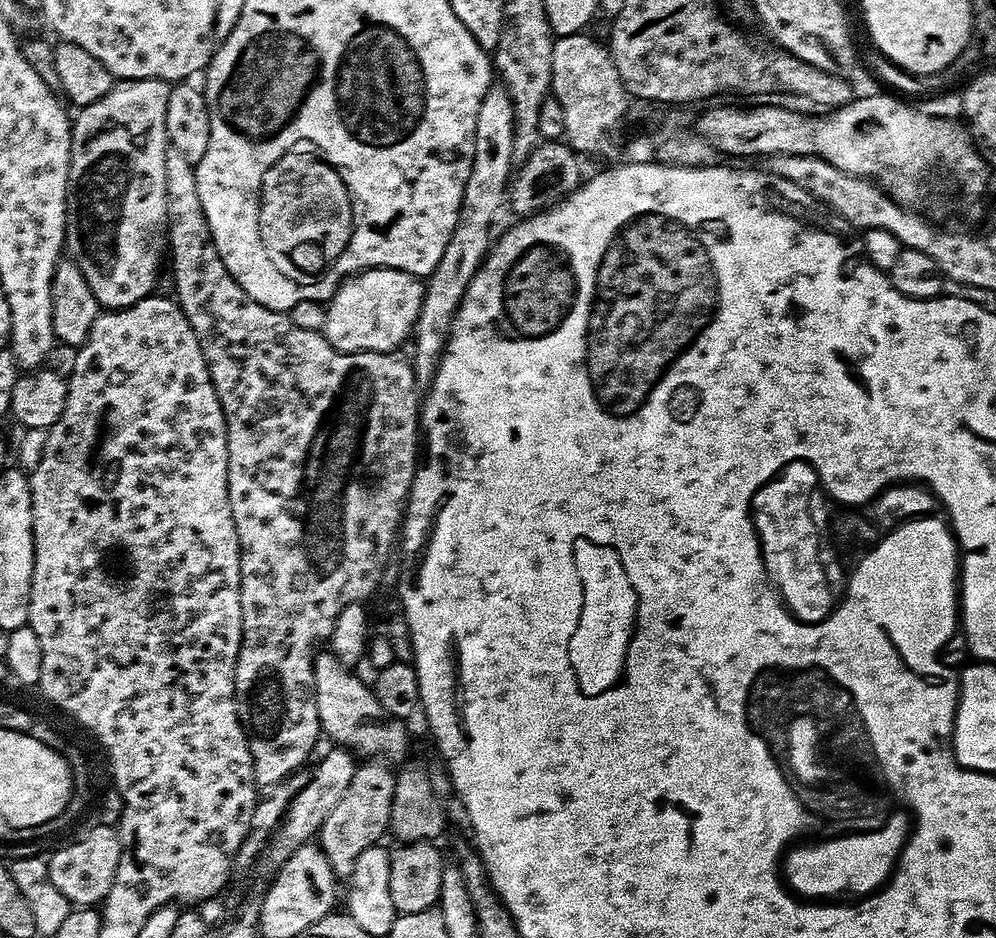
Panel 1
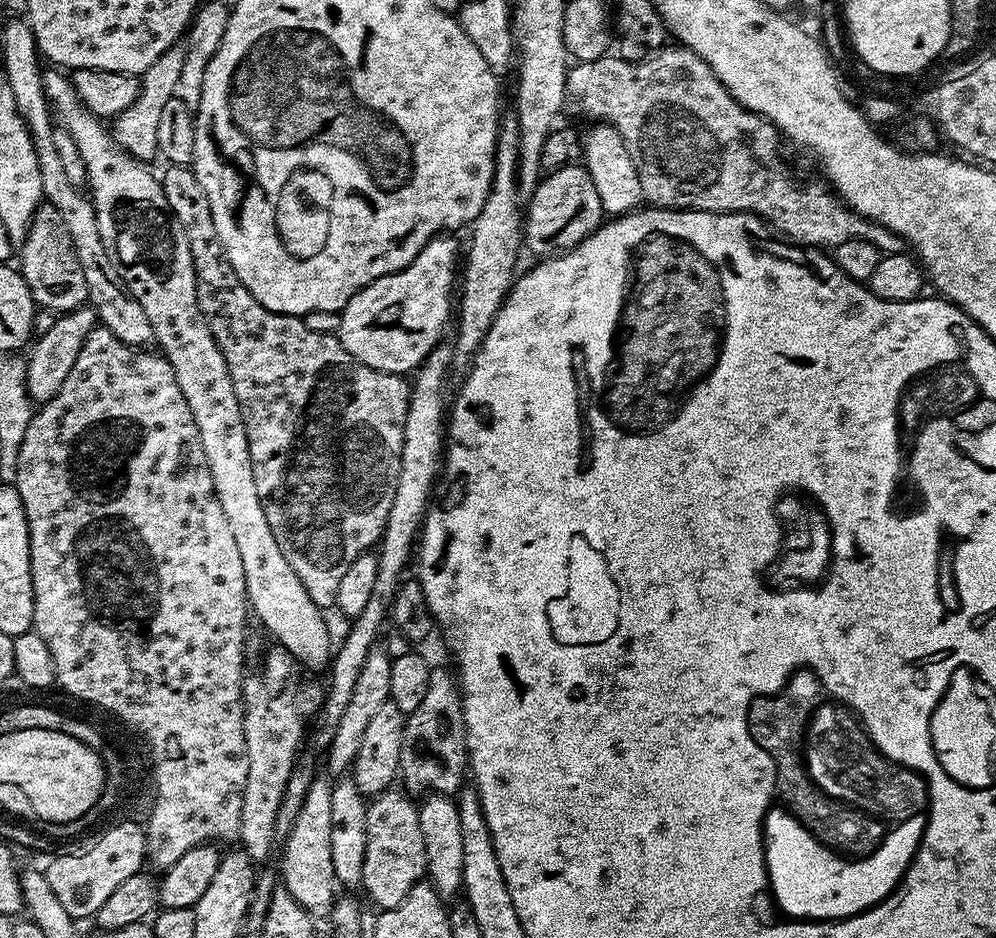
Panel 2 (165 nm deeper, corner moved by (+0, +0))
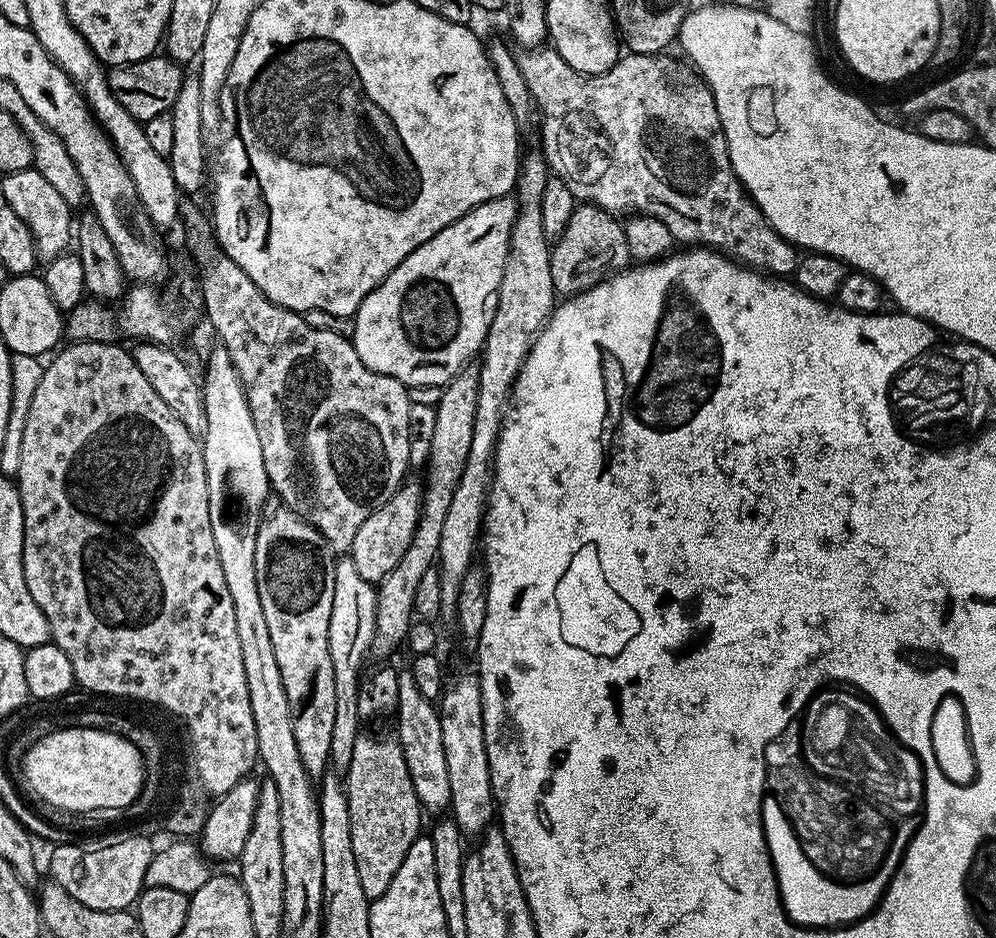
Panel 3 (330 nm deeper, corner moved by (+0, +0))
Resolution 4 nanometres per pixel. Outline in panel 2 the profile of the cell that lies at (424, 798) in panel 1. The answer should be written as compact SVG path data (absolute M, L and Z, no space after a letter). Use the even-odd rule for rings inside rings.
M433 667L430 674L430 687L419 706L407 713L402 730L402 758L400 759L399 779L405 793L416 798L423 798L429 794L455 797L465 787L468 767L468 739L464 725L464 698L460 694L458 676L451 667Z

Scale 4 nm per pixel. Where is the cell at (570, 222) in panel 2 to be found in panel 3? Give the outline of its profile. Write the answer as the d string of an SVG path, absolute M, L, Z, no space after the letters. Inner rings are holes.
M577 203L574 214L570 214L570 222L566 222L566 230L555 237L550 251L550 278L554 278L554 290L564 298L594 287L598 282L596 268L624 270L630 264L623 223L596 204Z

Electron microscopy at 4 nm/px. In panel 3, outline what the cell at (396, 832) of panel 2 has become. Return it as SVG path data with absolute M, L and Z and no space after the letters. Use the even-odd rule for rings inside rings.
M362 734L357 738L354 742L354 758L350 760L346 773L346 791L350 806L350 839L354 841L354 859L358 862L358 878L362 881L362 890L366 890L369 901L377 900L379 896L386 894L390 882L394 882L394 874L398 874L398 866L402 866L402 858L406 858L406 850L414 846L416 837L422 832L420 828L422 809L418 802L418 794L414 794L414 782L410 782L410 770L406 766L400 741L395 738L387 740L384 736L368 736L368 734Z

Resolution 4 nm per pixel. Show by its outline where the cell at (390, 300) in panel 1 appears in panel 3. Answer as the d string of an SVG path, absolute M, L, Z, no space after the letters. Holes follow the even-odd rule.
M512 194L499 196L470 210L450 226L438 230L434 238L422 242L422 246L415 248L377 288L370 290L362 306L358 306L350 337L364 365L378 374L398 378L398 382L412 390L440 390L449 384L471 361L468 359L472 355L475 357L484 347L484 339L498 306L502 274L510 250L510 234L517 214L518 206Z

